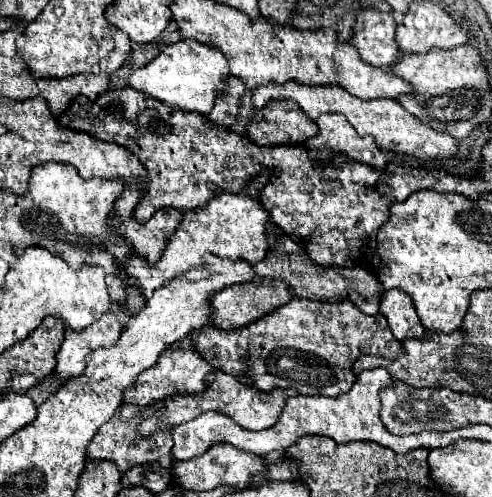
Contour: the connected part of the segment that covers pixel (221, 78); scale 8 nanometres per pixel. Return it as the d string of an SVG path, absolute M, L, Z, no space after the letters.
M179 40L177 44L167 46L151 64L135 70L129 78L129 86L147 92L149 96L163 100L175 108L189 112L209 114L215 106L215 100L223 94L225 80L229 78L229 64L223 52L211 44L201 44L197 40Z

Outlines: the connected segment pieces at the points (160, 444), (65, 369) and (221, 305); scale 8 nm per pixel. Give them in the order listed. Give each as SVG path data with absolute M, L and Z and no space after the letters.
M155 402L147 408L135 408L133 404L121 404L117 408L117 412L113 414L113 418L103 424L99 428L99 432L93 436L93 440L87 446L87 460L97 462L97 460L111 460L115 462L115 466L119 468L119 472L127 472L133 466L139 464L149 464L149 462L159 462L161 456L167 456L171 452L171 432L159 432L159 436L153 436L151 440L139 440L139 436L135 436L135 424L139 424L139 420L143 420L143 416L147 416L147 412L151 412L151 408L161 408L163 402Z
M105 312L97 322L93 322L81 332L67 328L61 350L57 352L55 374L63 382L73 376L79 376L87 366L87 356L99 346L107 348L115 344L121 332L123 332L123 324L117 320L113 312Z
M253 278L251 282L223 288L209 298L209 304L213 308L211 324L219 330L237 330L237 328L243 328L243 326L259 320L263 314L287 304L289 300L291 300L291 292L287 292L287 286L279 284L279 280Z

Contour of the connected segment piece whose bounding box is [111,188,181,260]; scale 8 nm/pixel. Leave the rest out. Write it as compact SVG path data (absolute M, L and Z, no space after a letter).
M131 188L125 196L121 196L121 200L115 204L115 218L111 222L111 228L129 240L139 254L147 256L147 260L159 260L167 238L179 226L181 212L175 208L161 208L149 222L141 224L131 214L135 208L135 196L141 194L143 192L139 188Z

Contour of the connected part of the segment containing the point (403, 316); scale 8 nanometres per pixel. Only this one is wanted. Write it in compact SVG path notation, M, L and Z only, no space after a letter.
M397 289L387 290L379 304L379 312L387 318L389 328L397 340L421 340L425 336L425 328L421 326L415 306L411 306L411 298L405 292Z

